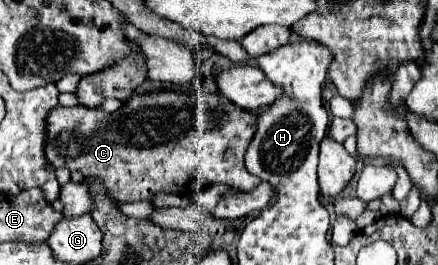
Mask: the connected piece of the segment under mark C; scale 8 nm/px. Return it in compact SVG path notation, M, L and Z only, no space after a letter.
M152 92L152 94L132 94L124 108L114 114L104 112L102 108L84 108L84 106L56 106L46 116L46 142L44 158L54 168L78 170L86 178L100 178L108 196L114 202L152 202L150 194L196 194L212 184L224 182L242 190L254 190L260 180L252 176L244 166L244 152L252 132L256 132L256 116L236 108L236 104L226 104L224 96L218 92L194 96L182 92Z

